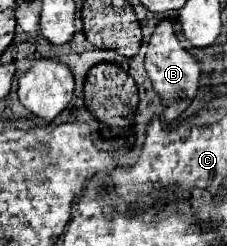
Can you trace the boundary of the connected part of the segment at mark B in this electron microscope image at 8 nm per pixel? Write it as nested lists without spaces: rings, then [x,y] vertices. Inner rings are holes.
[[[160,21],[154,29],[154,35],[152,35],[152,39],[148,43],[148,51],[146,51],[146,73],[154,85],[154,91],[162,99],[164,121],[170,123],[176,117],[180,117],[180,113],[196,97],[198,79],[200,79],[200,63],[186,49],[180,47],[170,21]]]

